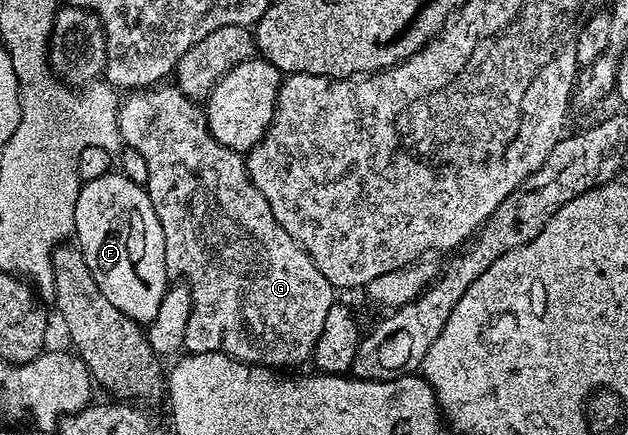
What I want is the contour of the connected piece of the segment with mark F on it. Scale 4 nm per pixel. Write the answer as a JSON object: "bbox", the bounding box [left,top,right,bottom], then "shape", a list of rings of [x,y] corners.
{"bbox":[73,174,168,326],"shape":[[[107,174],[85,181],[76,198],[73,235],[78,236],[77,247],[81,248],[84,262],[88,262],[88,270],[92,278],[96,278],[96,286],[100,286],[104,298],[128,318],[143,326],[149,325],[160,310],[160,302],[168,287],[168,273],[164,258],[164,230],[160,230],[160,218],[156,218],[156,210],[145,187],[121,174]]]}

